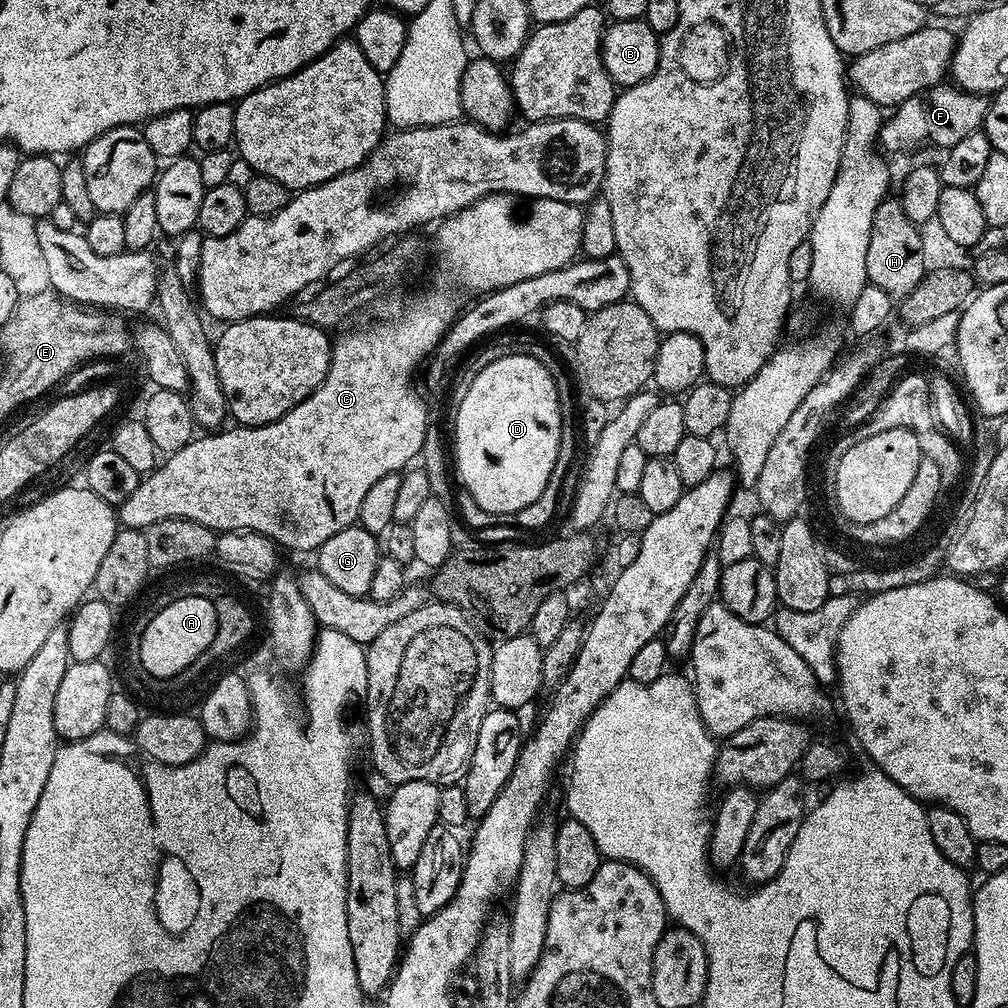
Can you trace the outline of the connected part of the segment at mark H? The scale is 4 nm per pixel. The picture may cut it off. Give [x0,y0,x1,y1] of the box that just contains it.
[866,198,926,298]

